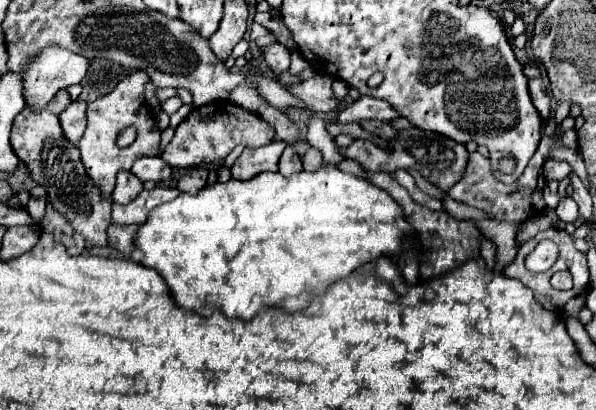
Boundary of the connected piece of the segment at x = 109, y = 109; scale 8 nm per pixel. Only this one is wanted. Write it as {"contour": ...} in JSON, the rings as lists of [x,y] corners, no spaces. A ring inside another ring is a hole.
{"contour":[[[134,70],[132,74],[122,78],[110,94],[88,104],[88,128],[86,128],[78,148],[80,148],[82,164],[86,168],[88,178],[92,180],[92,184],[100,190],[100,194],[104,198],[112,196],[112,190],[116,184],[116,174],[120,170],[130,170],[138,158],[158,154],[160,130],[156,128],[156,122],[152,120],[152,114],[148,114],[148,108],[144,104],[144,84],[148,80],[150,78],[144,70]],[[128,126],[136,128],[136,140],[134,140],[134,144],[120,148],[116,144],[116,138],[118,138],[120,130],[124,130]]]}

